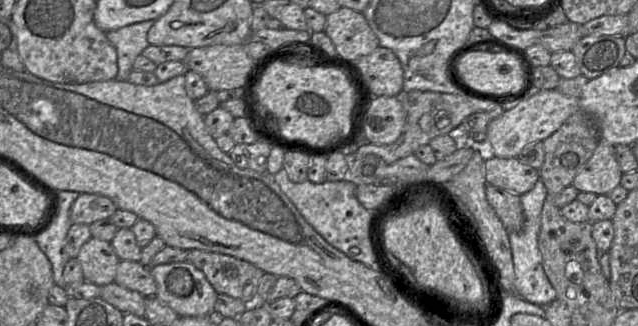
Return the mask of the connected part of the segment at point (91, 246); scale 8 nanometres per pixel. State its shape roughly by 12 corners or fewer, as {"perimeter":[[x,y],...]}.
{"perimeter":[[91,237],[76,259],[87,282],[115,281],[120,259],[110,242]]}

